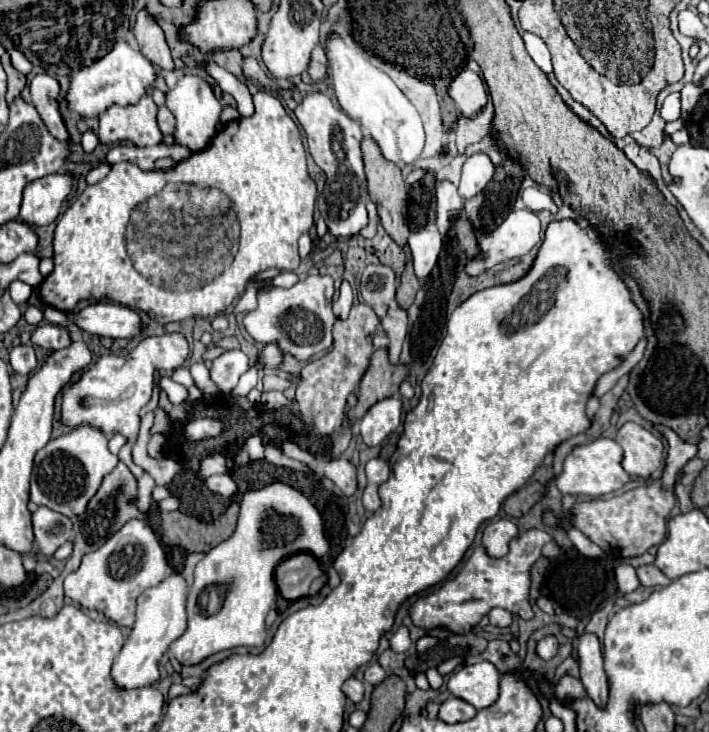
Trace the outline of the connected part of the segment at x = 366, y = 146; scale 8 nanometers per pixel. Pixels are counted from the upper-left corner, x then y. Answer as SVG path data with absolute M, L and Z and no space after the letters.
M363 137L361 141L361 151L363 151L363 161L365 161L365 175L367 175L367 187L369 187L369 197L377 205L381 223L385 231L391 235L391 239L397 245L407 245L409 237L409 227L405 223L405 207L407 207L407 189L401 177L401 169L387 161L379 149L379 145L371 137Z

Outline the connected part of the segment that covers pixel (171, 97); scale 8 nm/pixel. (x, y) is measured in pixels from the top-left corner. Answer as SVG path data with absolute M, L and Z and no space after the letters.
M183 75L173 91L167 93L167 107L177 119L175 141L189 147L191 151L205 149L205 143L211 135L215 135L215 125L221 115L221 103L217 101L211 83L197 75Z

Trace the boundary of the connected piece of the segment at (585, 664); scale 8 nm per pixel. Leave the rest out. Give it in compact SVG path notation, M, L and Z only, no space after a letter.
M583 633L579 635L575 649L579 655L581 681L585 683L589 697L599 707L605 707L609 697L609 685L607 685L607 675L603 671L603 653L599 637L595 633Z

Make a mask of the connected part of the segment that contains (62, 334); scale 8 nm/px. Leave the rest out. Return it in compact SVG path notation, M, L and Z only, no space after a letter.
M39 325L33 335L31 335L31 343L33 345L39 345L47 351L59 351L59 349L65 349L69 347L71 339L69 339L69 333L63 329L63 327L57 327L57 325Z

